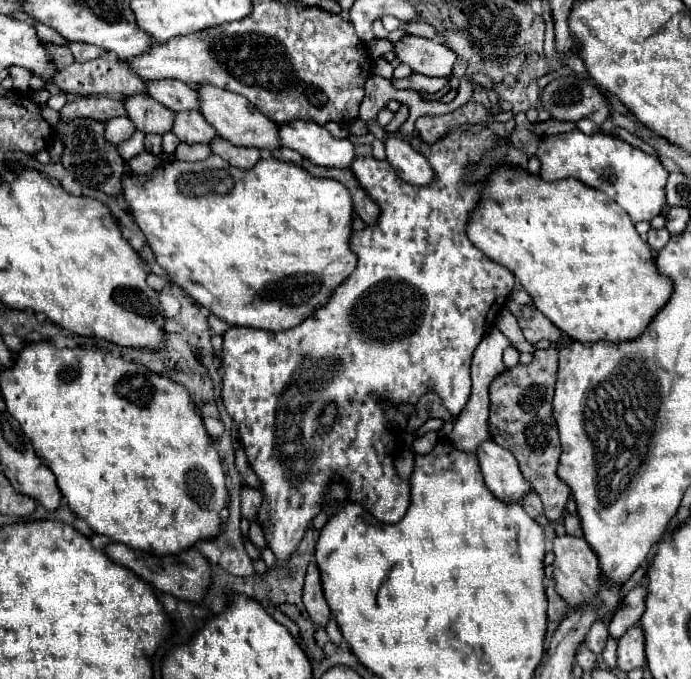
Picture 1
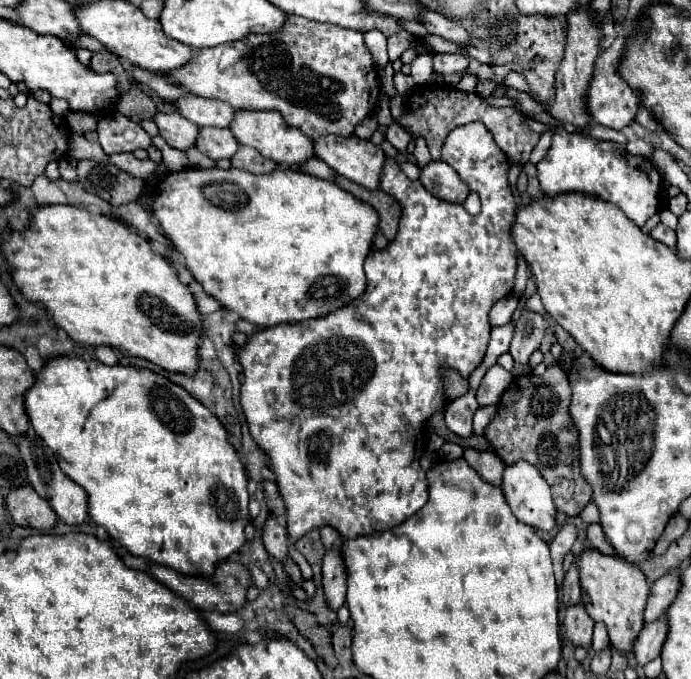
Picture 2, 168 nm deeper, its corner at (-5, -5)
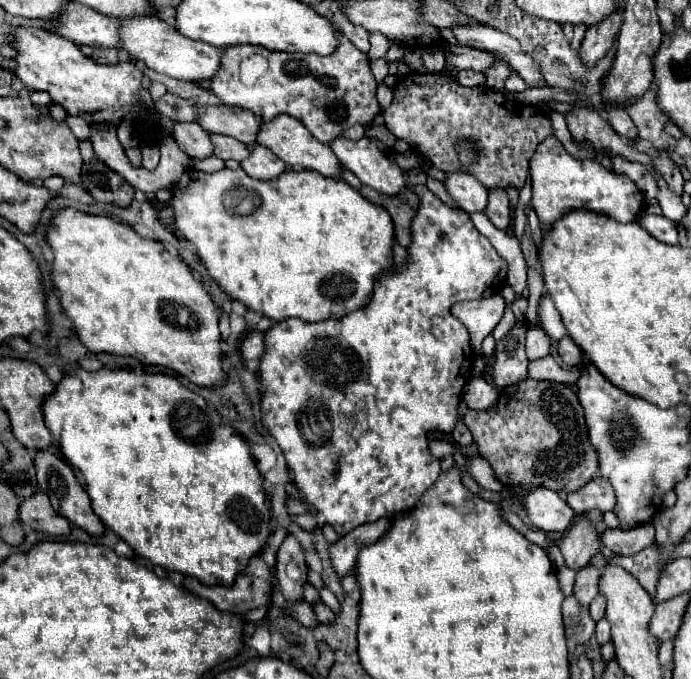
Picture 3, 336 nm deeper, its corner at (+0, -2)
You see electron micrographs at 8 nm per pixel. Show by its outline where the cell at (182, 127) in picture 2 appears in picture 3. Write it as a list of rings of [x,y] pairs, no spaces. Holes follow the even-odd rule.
[[[196,121],[194,123],[176,123],[174,139],[176,139],[178,147],[194,159],[206,159],[206,157],[214,155],[210,133],[204,131]]]

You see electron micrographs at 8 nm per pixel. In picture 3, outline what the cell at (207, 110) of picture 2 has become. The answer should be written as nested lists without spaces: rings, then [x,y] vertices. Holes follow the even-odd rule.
[[[230,105],[204,107],[198,123],[208,133],[228,135],[250,147],[256,145],[256,135],[262,125],[262,121],[254,113],[240,107],[230,107]]]

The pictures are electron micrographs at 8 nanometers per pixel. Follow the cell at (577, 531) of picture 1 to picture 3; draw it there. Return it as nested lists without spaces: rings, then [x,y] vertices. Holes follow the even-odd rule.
[[[640,523],[640,527],[632,527],[632,531],[624,529],[606,529],[602,533],[602,543],[616,555],[634,555],[654,541],[654,527],[650,523]]]

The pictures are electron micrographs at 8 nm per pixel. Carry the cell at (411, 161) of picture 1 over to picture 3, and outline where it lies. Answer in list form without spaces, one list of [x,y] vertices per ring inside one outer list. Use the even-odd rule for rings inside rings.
[[[448,173],[444,185],[446,185],[448,193],[452,195],[452,199],[466,213],[474,213],[474,211],[484,213],[486,211],[488,189],[484,185],[480,185],[476,177],[468,175],[468,173]]]

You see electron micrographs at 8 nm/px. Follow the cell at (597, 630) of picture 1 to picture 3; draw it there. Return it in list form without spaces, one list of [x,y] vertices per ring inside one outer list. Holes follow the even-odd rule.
[[[596,595],[596,599],[590,603],[590,615],[594,621],[600,621],[604,617],[604,595]]]

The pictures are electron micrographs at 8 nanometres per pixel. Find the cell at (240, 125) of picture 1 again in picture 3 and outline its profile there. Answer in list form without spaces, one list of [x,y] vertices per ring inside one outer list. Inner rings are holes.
[[[280,115],[280,117],[276,117],[270,123],[262,123],[262,129],[260,129],[260,135],[258,135],[258,143],[268,147],[276,157],[284,159],[284,163],[288,163],[292,167],[300,165],[304,169],[312,169],[312,171],[318,171],[318,173],[322,173],[326,177],[334,177],[334,179],[340,179],[340,175],[344,171],[344,167],[336,159],[334,151],[328,145],[320,143],[300,121],[296,121],[290,115]]]

